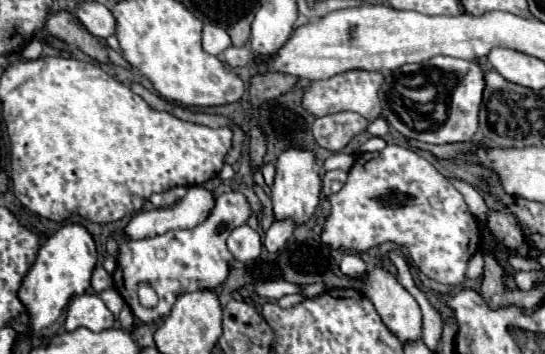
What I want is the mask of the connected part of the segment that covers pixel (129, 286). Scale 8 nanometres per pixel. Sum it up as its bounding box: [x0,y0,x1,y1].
[113,192,253,322]

